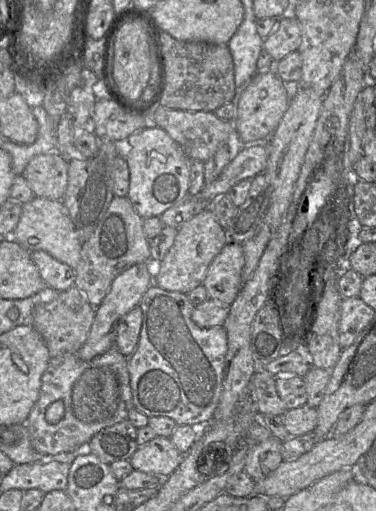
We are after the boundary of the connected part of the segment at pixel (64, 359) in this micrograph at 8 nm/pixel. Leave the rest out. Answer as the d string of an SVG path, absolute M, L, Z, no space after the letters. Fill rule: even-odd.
M115 346L104 354L89 361L81 360L77 353L63 353L52 358L41 379L40 394L37 402L25 421L30 434L30 441L35 451L42 455L57 455L86 448L90 439L102 429L124 421L133 409L130 376L128 372L128 357ZM62 400L65 405L64 417L56 424L50 424L45 418L47 408L55 401Z

